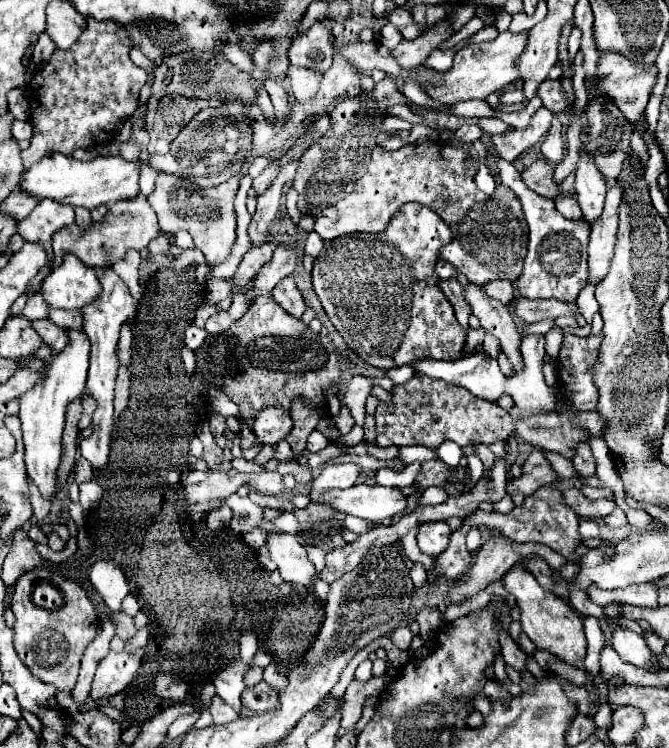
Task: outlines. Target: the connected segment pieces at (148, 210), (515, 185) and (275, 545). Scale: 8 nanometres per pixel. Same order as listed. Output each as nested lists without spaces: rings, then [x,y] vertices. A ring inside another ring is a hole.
[[[136,196],[134,200],[122,200],[112,206],[108,206],[108,212],[104,220],[94,222],[88,228],[76,228],[76,224],[70,224],[56,232],[56,236],[76,236],[76,256],[82,256],[82,262],[90,268],[106,268],[118,260],[124,258],[126,250],[146,248],[154,238],[162,234],[156,212],[148,204],[144,196]]]
[[[455,138],[448,140],[452,146],[462,146],[466,152],[473,147],[478,152],[480,160],[486,160],[486,156],[494,156],[500,170],[500,180],[504,186],[512,188],[522,202],[524,216],[530,228],[530,242],[528,242],[528,254],[524,260],[522,276],[516,280],[518,292],[524,298],[556,298],[560,302],[576,302],[580,290],[586,286],[588,280],[588,238],[590,238],[590,222],[588,220],[568,220],[564,218],[556,206],[554,200],[536,196],[520,178],[520,172],[500,158],[498,150],[490,144],[484,144],[480,140],[474,143],[463,143]]]
[[[268,532],[266,536],[272,562],[276,562],[282,578],[294,584],[310,584],[316,574],[314,564],[306,556],[306,548],[292,534]]]

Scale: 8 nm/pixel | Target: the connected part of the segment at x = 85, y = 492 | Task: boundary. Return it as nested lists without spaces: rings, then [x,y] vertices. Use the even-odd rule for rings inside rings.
[[[96,482],[80,484],[80,504],[84,510],[94,508],[100,498],[102,498],[102,488]]]

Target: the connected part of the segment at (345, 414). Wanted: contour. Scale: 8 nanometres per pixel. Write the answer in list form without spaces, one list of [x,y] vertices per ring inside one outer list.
[[[342,402],[340,413],[334,416],[334,423],[335,426],[340,430],[342,435],[348,434],[355,423],[350,415],[350,410]]]

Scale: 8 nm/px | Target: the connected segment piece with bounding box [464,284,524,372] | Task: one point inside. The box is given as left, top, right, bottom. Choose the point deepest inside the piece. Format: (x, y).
(495, 318)

